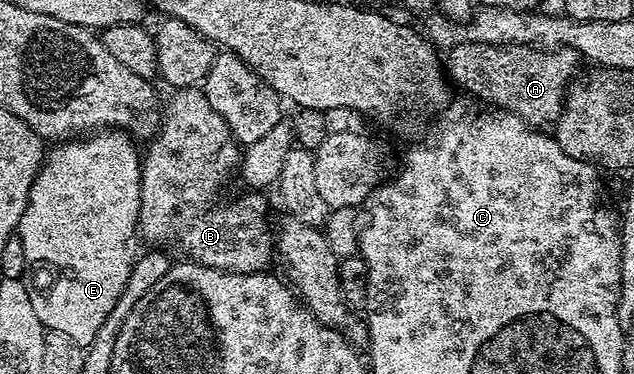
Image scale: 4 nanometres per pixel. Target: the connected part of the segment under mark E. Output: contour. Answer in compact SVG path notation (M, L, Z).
M104 128L93 138L84 138L81 142L76 140L64 140L47 151L44 163L40 165L40 170L36 173L34 184L30 188L30 196L26 208L22 212L22 220L18 227L18 233L22 240L22 248L26 248L26 285L30 304L34 307L34 313L38 320L44 325L45 331L53 330L62 332L63 335L70 336L70 339L77 342L83 348L87 348L98 336L98 328L102 328L106 316L110 316L110 308L118 304L118 296L122 296L122 288L126 288L126 280L130 280L132 265L138 257L136 242L138 243L138 227L140 225L140 167L142 165L141 151L136 151L136 146L127 138L125 131L120 128Z

